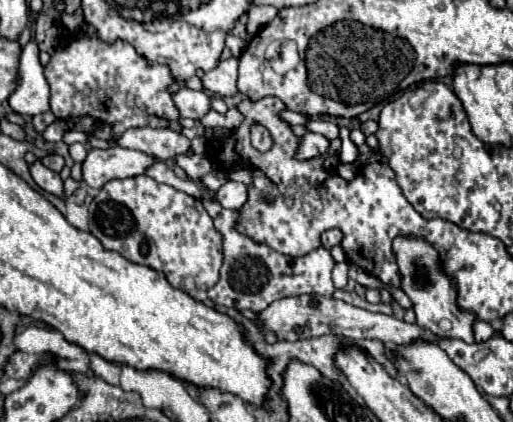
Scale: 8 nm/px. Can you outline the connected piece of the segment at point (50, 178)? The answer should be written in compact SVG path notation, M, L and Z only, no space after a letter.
M37 160L37 162L31 166L31 176L33 176L33 180L37 182L37 186L39 186L41 190L51 192L51 194L63 198L63 180L61 180L61 176L59 176L57 172L45 168L45 166Z

